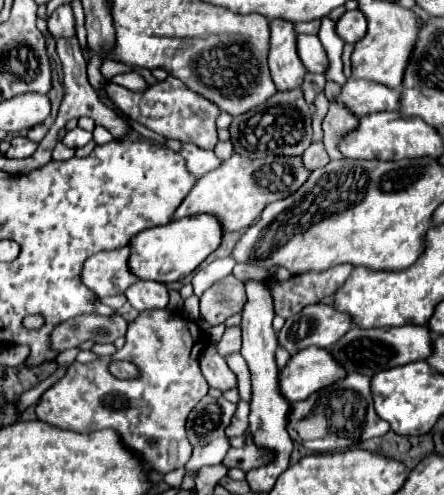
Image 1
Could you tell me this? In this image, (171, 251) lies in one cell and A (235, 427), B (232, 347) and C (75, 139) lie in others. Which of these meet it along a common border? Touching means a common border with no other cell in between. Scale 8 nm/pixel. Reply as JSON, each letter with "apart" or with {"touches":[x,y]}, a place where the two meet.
{"A":"apart","B":"apart","C":"apart"}

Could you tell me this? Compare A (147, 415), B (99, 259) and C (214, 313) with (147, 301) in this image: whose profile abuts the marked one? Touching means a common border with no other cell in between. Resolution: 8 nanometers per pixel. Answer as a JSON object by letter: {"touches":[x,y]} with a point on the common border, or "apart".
{"A":{"touches":[152,308]},"B":{"touches":[130,285]},"C":"apart"}

